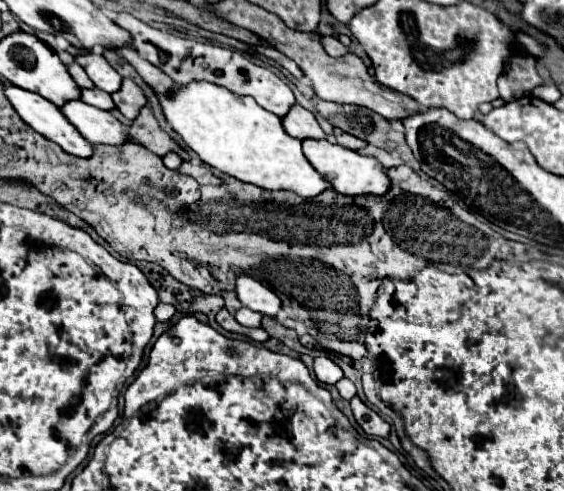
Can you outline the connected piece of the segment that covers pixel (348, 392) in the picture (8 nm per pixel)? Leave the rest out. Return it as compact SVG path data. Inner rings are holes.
M343 377L341 381L337 381L337 383L335 383L335 387L339 389L341 397L343 397L343 399L347 399L347 401L355 395L355 385L353 385L353 381L349 381L347 377Z

